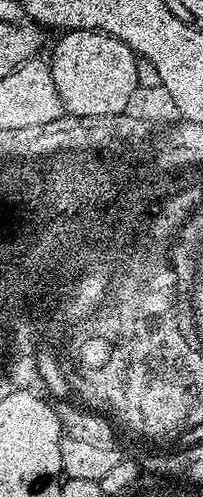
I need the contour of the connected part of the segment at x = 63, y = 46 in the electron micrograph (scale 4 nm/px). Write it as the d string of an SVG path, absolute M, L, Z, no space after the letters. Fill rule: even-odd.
M73 28L62 33L51 52L49 67L53 74L53 86L61 98L64 109L73 115L118 116L126 113L136 99L139 88L137 82L137 57L135 51L125 42L113 38L105 31L94 32L84 28Z

